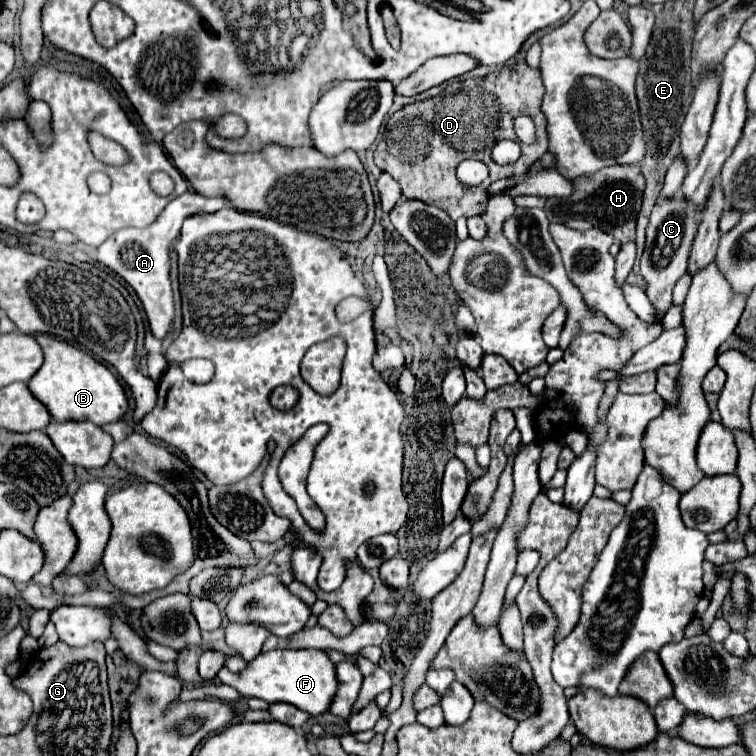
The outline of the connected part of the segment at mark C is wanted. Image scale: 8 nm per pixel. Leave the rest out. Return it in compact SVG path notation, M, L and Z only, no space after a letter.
M680 194L672 200L664 200L654 206L648 228L646 228L646 248L640 258L640 274L646 282L646 296L654 306L654 314L658 322L666 316L672 306L672 288L684 276L690 246L696 234L696 218L698 212L692 204L688 204Z

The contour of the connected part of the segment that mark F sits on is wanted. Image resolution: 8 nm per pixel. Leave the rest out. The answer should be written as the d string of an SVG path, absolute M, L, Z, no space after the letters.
M270 650L258 654L240 674L232 674L228 668L218 672L222 684L236 688L246 698L262 698L270 704L286 702L312 716L328 710L336 692L334 664L322 650Z

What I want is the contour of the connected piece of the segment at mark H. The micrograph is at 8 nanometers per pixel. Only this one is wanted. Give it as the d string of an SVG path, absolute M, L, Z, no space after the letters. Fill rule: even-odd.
M610 166L604 170L598 170L596 174L586 174L582 178L574 178L574 192L568 198L546 198L544 212L550 222L568 222L568 218L580 218L588 220L594 228L606 230L606 234L614 236L620 244L634 240L634 228L636 228L636 216L642 204L642 192L644 192L644 178L640 174L638 166ZM564 202L564 214L560 214L558 206Z

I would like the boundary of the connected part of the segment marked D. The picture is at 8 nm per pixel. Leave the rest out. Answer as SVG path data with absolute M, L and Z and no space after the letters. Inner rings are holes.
M516 64L516 68L502 68L500 72L488 74L484 78L472 78L460 84L462 86L452 94L450 102L446 102L442 94L430 100L408 104L394 112L386 122L384 138L374 150L376 166L398 180L406 198L444 208L452 220L458 220L460 216L474 216L478 212L478 206L486 202L486 186L492 180L522 176L536 160L548 152L546 118L540 110L544 96L540 70L532 70L526 64ZM518 116L530 116L534 120L538 142L524 148L524 156L518 158L518 164L498 166L494 164L490 150L504 138L518 138L514 132L514 120ZM466 158L480 160L490 168L490 176L480 186L466 188L462 182L458 182L456 166Z

